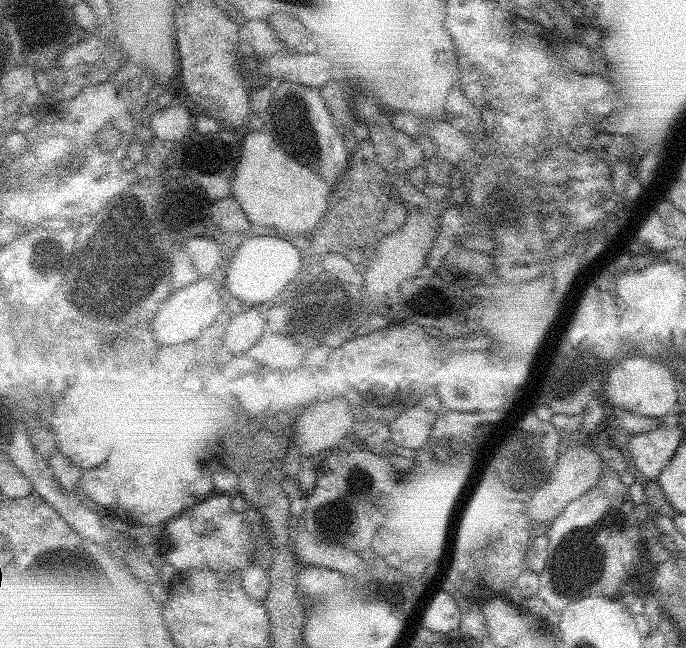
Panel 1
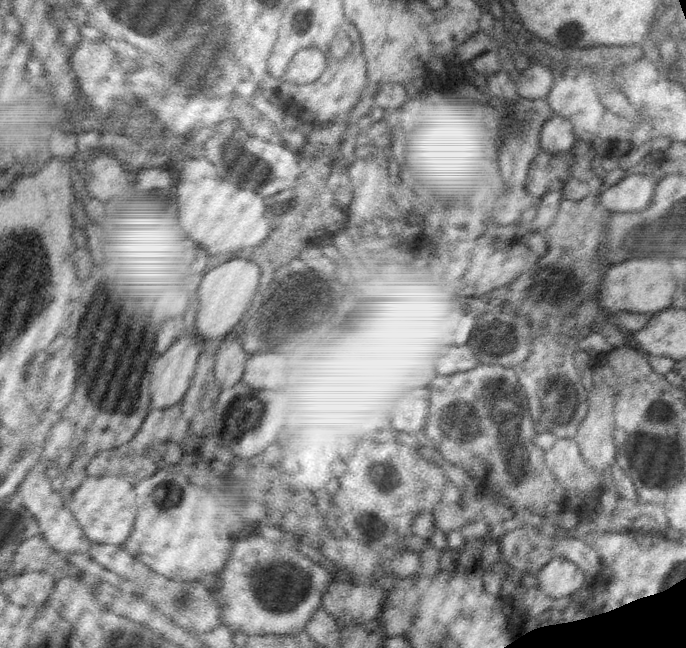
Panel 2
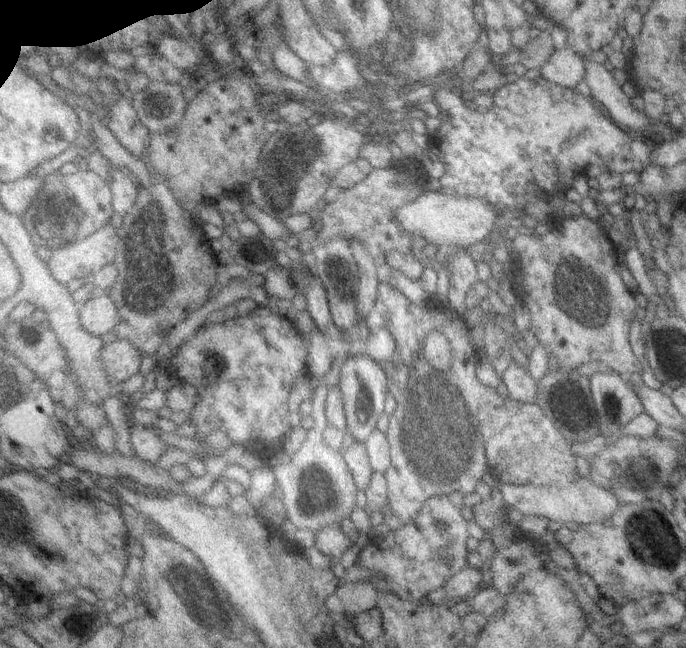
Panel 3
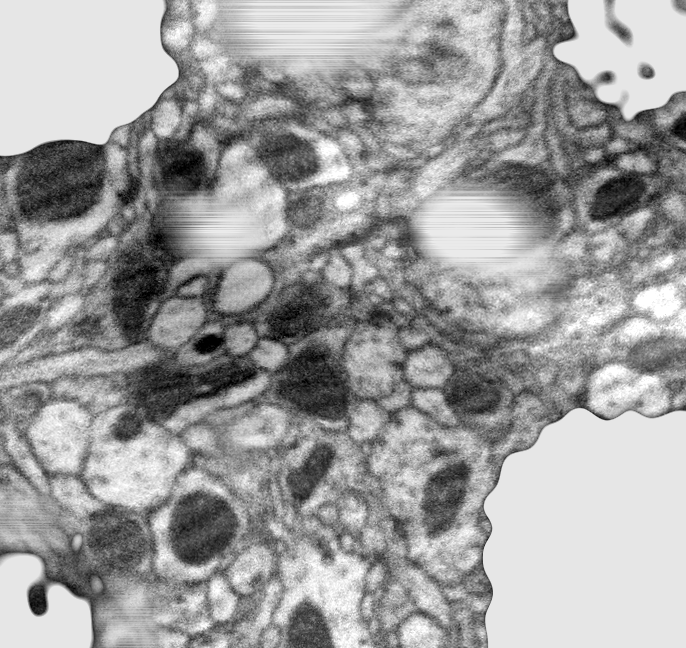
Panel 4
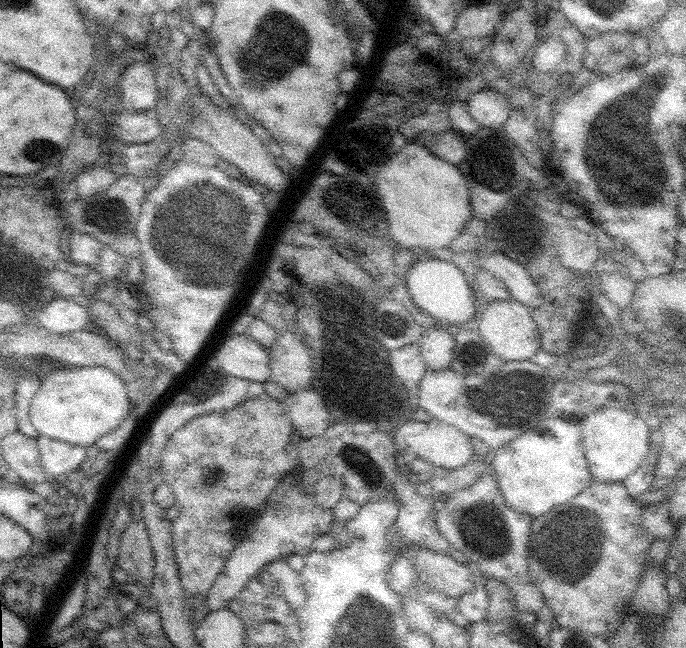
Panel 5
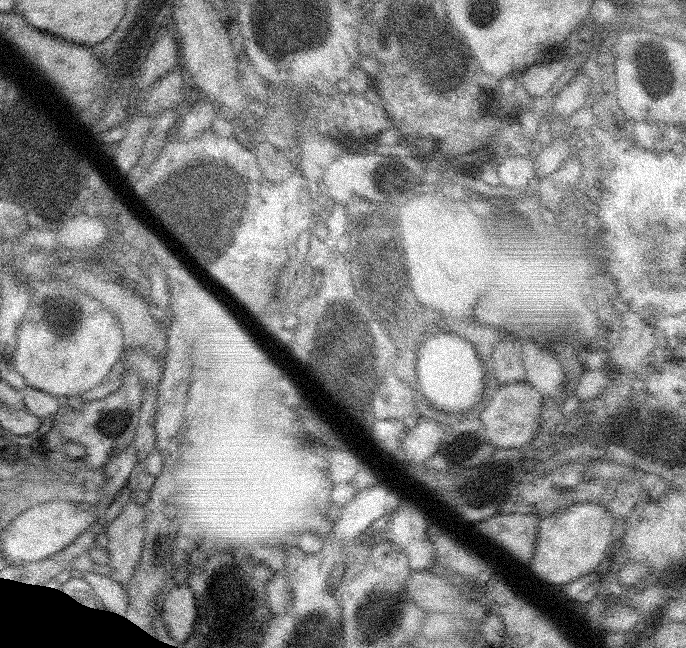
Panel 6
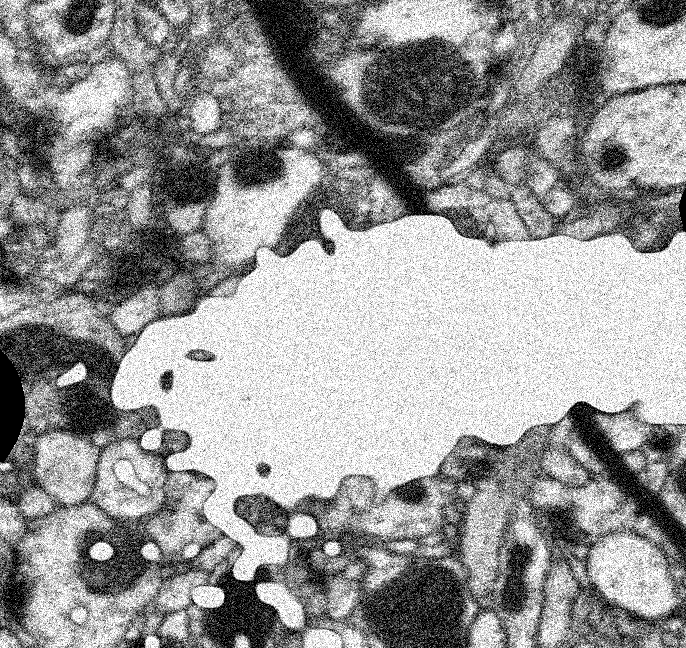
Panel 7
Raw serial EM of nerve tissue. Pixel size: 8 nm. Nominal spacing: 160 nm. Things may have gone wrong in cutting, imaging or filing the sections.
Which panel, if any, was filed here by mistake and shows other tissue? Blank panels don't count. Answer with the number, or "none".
3

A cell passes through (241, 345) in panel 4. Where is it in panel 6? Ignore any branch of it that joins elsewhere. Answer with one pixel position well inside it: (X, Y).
(422, 442)

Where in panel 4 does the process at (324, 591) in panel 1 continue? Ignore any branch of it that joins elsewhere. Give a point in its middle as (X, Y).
(251, 571)

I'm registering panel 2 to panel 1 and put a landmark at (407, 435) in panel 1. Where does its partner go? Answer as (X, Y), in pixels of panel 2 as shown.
(416, 417)

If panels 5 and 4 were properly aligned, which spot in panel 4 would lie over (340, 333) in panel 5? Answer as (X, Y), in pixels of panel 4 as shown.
(325, 336)

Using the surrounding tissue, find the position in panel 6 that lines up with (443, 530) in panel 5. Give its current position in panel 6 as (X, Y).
(423, 538)

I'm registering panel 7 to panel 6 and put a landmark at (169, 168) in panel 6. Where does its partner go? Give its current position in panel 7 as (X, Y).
(505, 209)

